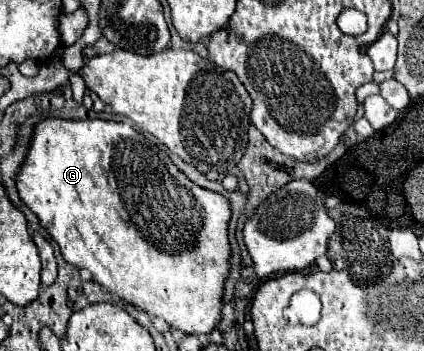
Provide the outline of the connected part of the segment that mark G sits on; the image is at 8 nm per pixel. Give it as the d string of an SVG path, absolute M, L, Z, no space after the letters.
M45 117L33 127L33 137L25 155L25 161L19 167L17 173L17 191L21 201L39 217L41 227L51 235L53 241L57 241L65 261L79 269L89 269L93 275L93 281L107 287L111 295L119 297L123 303L129 303L149 315L157 315L165 319L171 327L181 329L183 333L191 335L207 335L213 327L219 323L221 307L223 307L223 281L229 273L229 239L227 239L227 223L231 217L229 201L213 191L207 191L199 185L195 185L191 179L187 179L169 159L167 151L153 145L145 135L135 131L129 123L117 123L117 121L105 121L105 119L57 119L57 117Z

